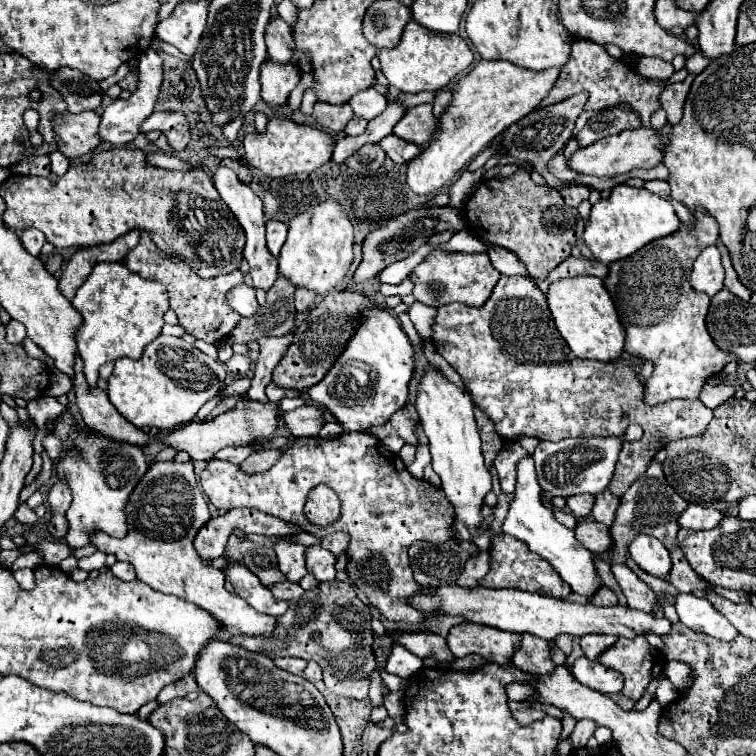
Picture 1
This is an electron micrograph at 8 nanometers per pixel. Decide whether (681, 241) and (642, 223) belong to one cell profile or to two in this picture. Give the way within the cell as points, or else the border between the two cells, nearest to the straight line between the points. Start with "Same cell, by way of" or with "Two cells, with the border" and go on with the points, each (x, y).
Two cells, with the border (624, 258), (632, 256), (632, 254), (641, 250), (650, 242), (671, 236), (682, 229)

